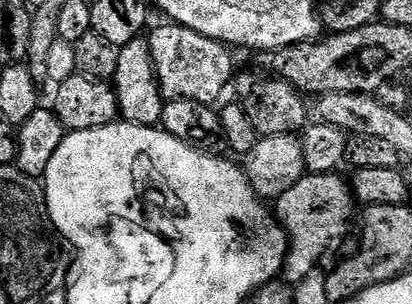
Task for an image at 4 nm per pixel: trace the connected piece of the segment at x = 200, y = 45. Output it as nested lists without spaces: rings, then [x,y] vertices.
[[[164,24],[153,34],[147,35],[156,79],[167,101],[194,100],[198,104],[212,106],[224,94],[224,89],[233,81],[233,51],[224,43],[202,36],[185,26]]]

